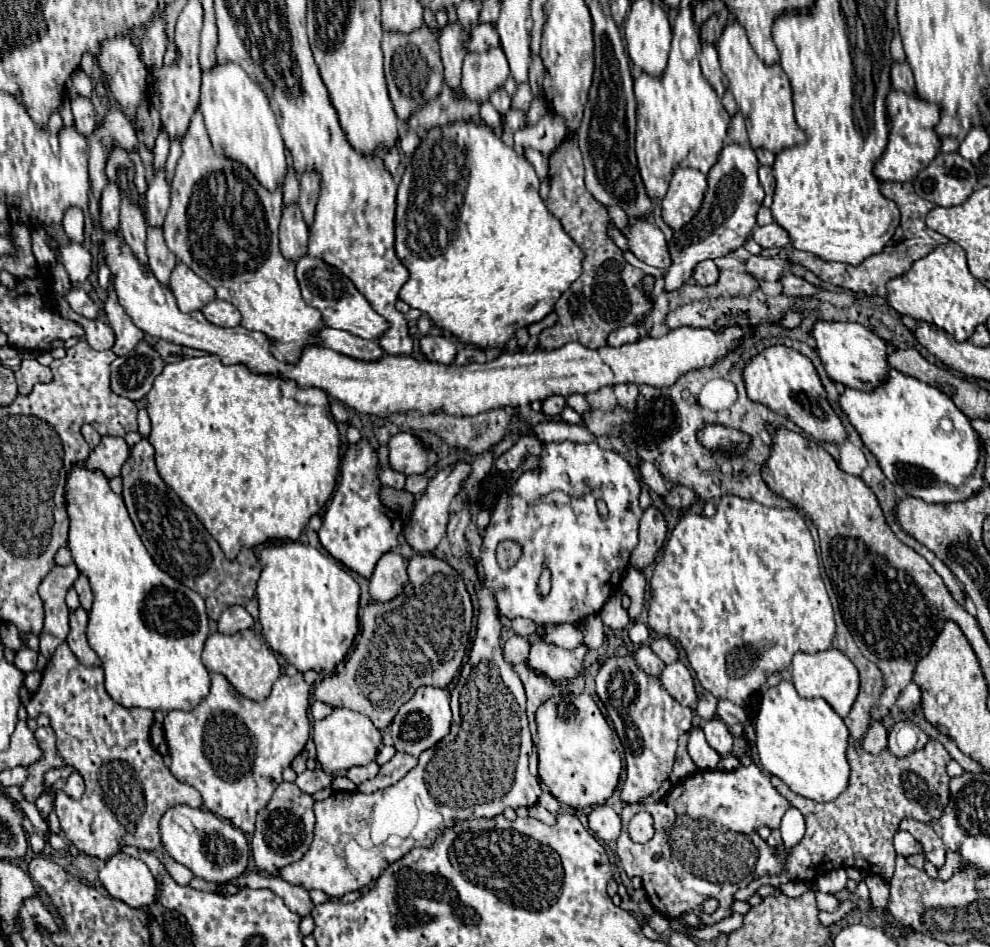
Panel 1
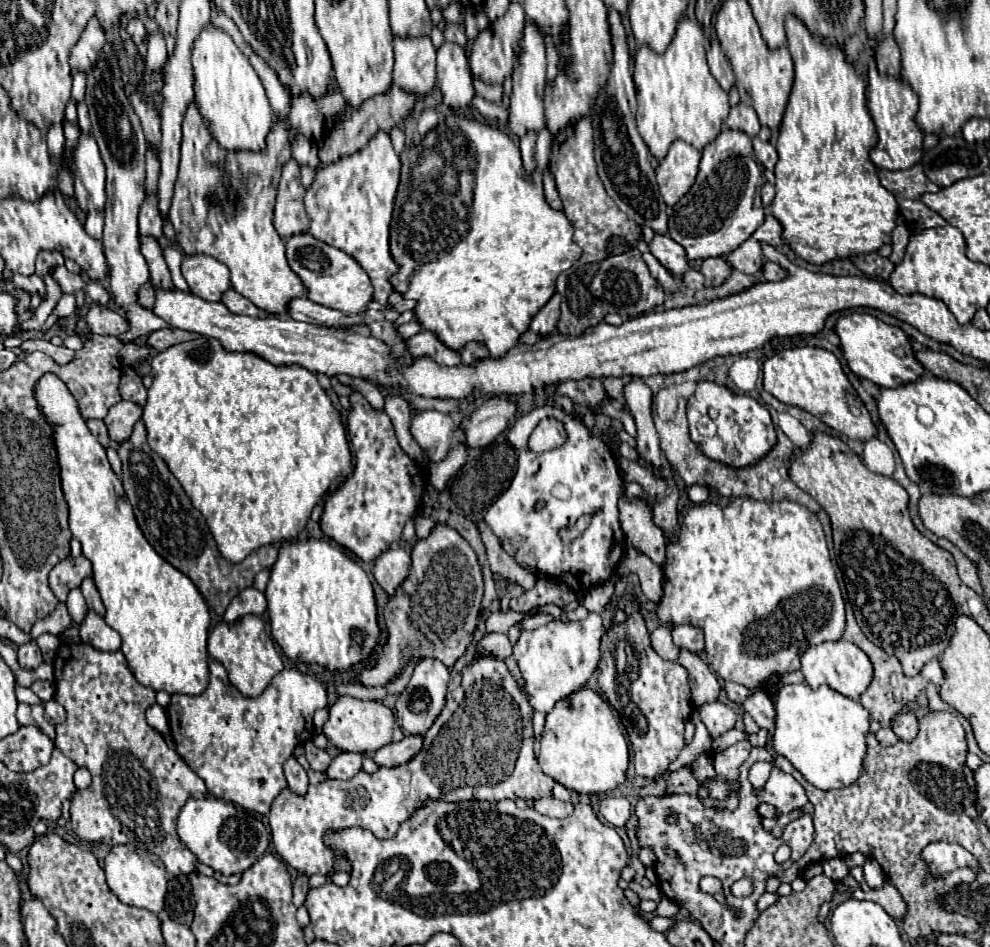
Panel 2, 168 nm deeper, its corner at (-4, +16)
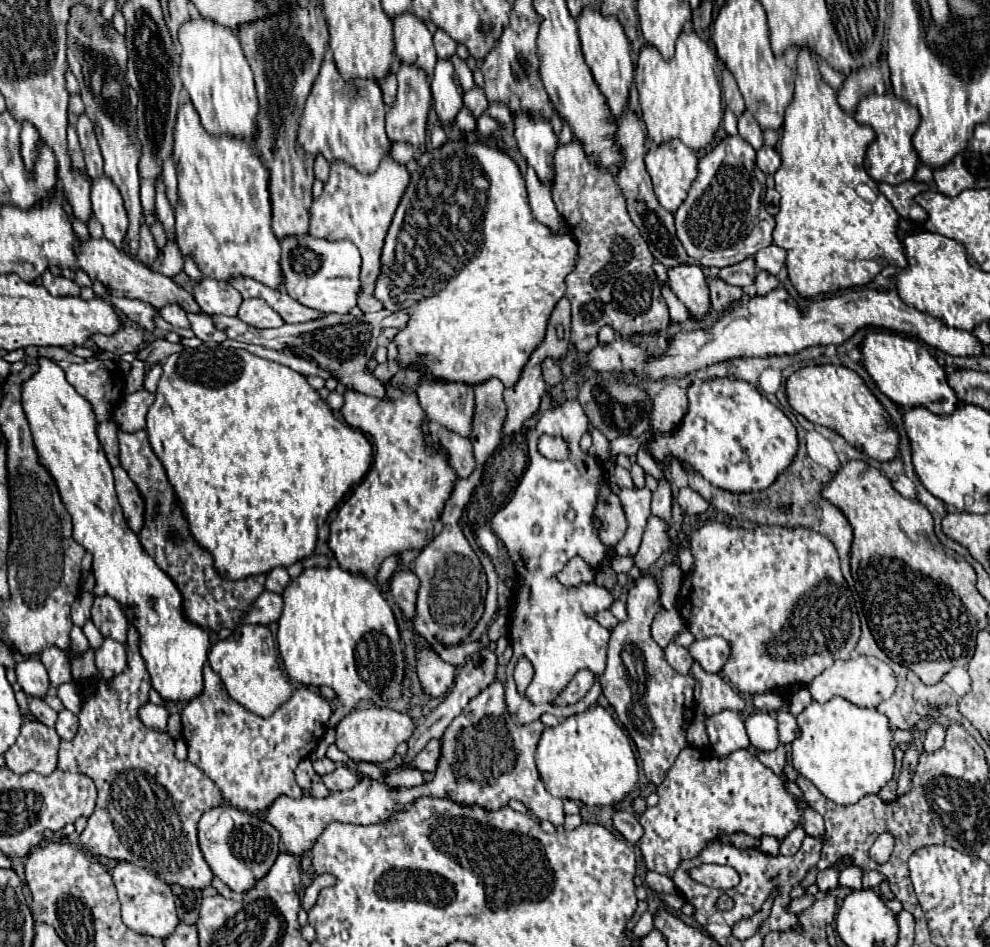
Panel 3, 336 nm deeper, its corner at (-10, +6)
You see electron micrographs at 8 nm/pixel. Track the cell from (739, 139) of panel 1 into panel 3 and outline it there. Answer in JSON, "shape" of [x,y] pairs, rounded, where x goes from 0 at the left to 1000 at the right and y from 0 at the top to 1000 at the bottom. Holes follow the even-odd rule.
{"shape":[[[754,116],[747,125],[745,125],[745,139],[747,144],[760,152],[762,158],[768,158],[768,154],[772,152],[770,150],[770,135],[766,133],[764,125]]]}

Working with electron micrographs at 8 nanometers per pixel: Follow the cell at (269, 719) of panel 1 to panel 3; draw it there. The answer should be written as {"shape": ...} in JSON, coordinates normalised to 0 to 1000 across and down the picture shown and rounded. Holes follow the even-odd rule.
{"shape":[[[208,701],[204,733],[194,737],[184,750],[184,779],[190,786],[190,803],[206,813],[206,817],[224,834],[226,845],[253,860],[263,860],[271,853],[271,847],[275,847],[275,843],[281,843],[283,838],[291,838],[293,843],[305,843],[309,838],[299,828],[297,813],[301,805],[309,800],[325,781],[333,754],[335,748],[331,739],[325,737],[321,731],[305,724],[273,758],[263,758],[261,754],[255,754],[248,748],[244,748],[240,741],[236,741],[226,729],[222,714]],[[263,781],[269,786],[269,790],[263,790]]]}

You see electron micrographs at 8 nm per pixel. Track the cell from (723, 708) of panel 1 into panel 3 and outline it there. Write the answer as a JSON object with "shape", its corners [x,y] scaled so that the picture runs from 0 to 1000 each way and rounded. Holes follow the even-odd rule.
{"shape":[[[794,748],[784,752],[784,760],[786,760],[786,773],[788,773],[788,784],[790,786],[798,786],[806,779],[806,765],[804,765],[804,756],[798,754]]]}

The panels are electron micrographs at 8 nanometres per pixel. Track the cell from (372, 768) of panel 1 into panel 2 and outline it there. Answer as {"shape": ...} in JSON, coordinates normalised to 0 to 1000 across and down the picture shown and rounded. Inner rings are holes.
{"shape":[[[343,794],[335,803],[333,811],[329,813],[331,822],[343,822],[343,824],[358,822],[366,813],[366,800],[368,798],[362,796],[362,794]]]}

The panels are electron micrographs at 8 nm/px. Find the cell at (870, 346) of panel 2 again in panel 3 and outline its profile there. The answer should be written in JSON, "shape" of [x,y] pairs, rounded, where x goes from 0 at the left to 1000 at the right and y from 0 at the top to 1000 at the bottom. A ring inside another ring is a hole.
{"shape":[[[881,351],[875,355],[871,363],[871,374],[873,374],[871,382],[881,401],[885,403],[885,408],[907,429],[913,431],[933,429],[947,439],[958,439],[970,429],[966,414],[960,410],[956,401],[954,389],[927,359],[901,351]]]}

